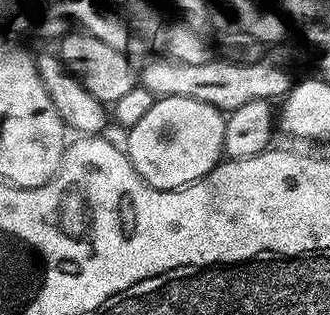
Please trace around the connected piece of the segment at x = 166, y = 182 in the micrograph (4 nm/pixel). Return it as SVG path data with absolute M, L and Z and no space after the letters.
M185 96L155 98L149 112L126 131L125 153L135 173L154 190L180 190L215 169L224 153L227 119L222 110Z

